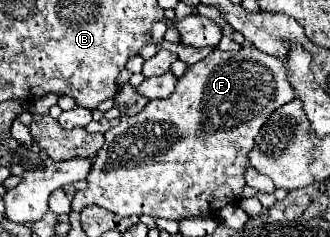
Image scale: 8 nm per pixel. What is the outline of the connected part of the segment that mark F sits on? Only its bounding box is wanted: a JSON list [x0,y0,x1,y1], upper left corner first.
[71,47,295,219]

